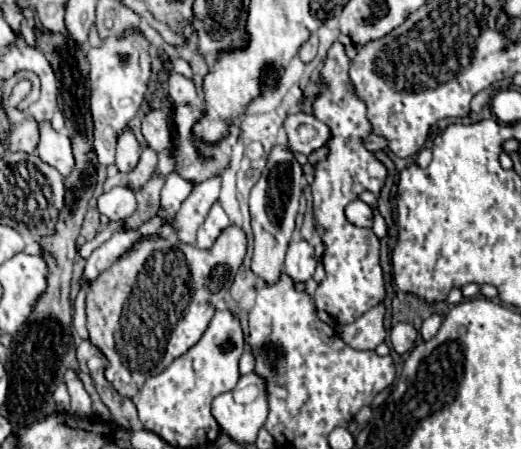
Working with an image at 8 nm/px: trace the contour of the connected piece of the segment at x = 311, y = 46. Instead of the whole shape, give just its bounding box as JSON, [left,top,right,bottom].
[300,35,318,63]

